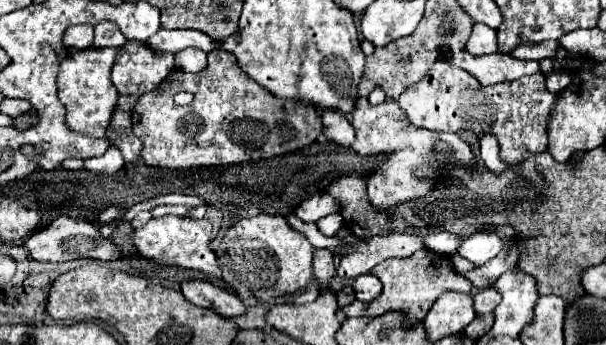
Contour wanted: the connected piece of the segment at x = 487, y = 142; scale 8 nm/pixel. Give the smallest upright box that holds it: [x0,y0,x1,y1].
[481,134,507,174]

